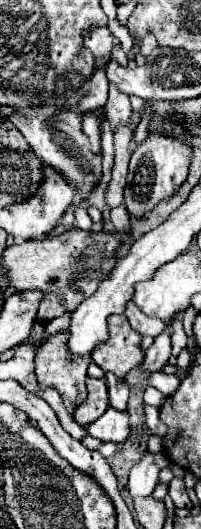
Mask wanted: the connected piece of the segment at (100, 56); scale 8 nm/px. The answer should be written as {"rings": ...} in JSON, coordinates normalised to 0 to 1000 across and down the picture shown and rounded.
{"rings":[[[468,51],[418,62],[418,89],[468,104],[468,130],[498,130],[557,115],[557,93],[597,89],[597,78],[537,51]]]}

